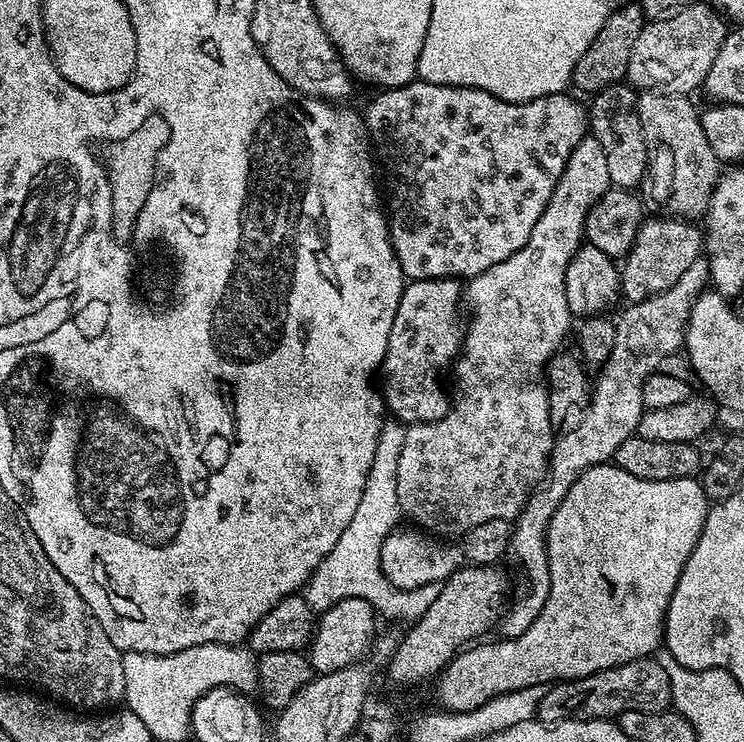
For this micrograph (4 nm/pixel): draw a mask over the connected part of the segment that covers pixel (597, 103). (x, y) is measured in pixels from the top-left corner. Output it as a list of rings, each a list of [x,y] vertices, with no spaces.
[[[621,82],[606,86],[602,91],[595,93],[591,97],[592,104],[587,105],[590,134],[599,142],[606,154],[606,166],[610,170],[610,182],[613,188],[639,189],[639,184],[645,183],[648,175],[650,153],[646,146],[646,138],[642,134],[642,118],[636,109],[637,99],[637,89],[627,82]]]

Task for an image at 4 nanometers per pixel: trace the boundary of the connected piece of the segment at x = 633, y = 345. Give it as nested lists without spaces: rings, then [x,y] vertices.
[[[707,259],[695,260],[690,262],[690,266],[686,266],[682,278],[678,278],[678,282],[674,282],[674,286],[670,286],[670,290],[662,290],[662,294],[654,294],[654,298],[646,298],[637,304],[628,304],[625,307],[625,312],[618,316],[616,333],[614,334],[614,350],[610,353],[610,358],[603,368],[599,369],[597,376],[600,377],[597,380],[595,377],[592,401],[588,403],[584,417],[571,430],[555,437],[552,456],[548,459],[546,482],[541,483],[536,491],[529,496],[526,506],[512,524],[510,560],[513,560],[520,567],[524,581],[517,588],[515,585],[514,595],[511,597],[498,625],[501,637],[521,636],[535,622],[538,614],[542,614],[542,606],[546,606],[546,598],[550,594],[550,562],[546,550],[546,538],[548,537],[550,518],[554,518],[554,510],[558,510],[562,498],[566,498],[570,486],[574,486],[574,482],[579,476],[586,474],[586,470],[590,470],[594,466],[609,463],[615,457],[618,446],[622,446],[622,442],[626,442],[626,438],[636,435],[638,422],[646,411],[642,402],[642,386],[646,382],[646,378],[650,378],[653,372],[659,369],[662,358],[666,358],[666,354],[674,354],[685,347],[688,319],[692,313],[692,307],[698,297],[704,295],[709,284]]]

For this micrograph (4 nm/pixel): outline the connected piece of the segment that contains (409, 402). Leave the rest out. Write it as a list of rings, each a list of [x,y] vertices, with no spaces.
[[[456,278],[405,283],[382,365],[382,395],[387,411],[405,425],[429,424],[443,418],[449,410],[450,392],[444,389],[444,372],[440,368],[451,369],[460,355],[466,328],[462,320],[460,324],[460,308],[456,305],[459,300],[461,303],[462,284]]]

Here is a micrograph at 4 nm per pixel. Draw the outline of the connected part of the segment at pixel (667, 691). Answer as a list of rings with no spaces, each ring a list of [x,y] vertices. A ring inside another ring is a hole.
[[[645,658],[551,685],[549,693],[538,703],[535,719],[544,724],[557,724],[563,720],[607,720],[619,718],[626,710],[662,712],[671,703],[672,687],[667,667],[659,664],[656,658]]]

